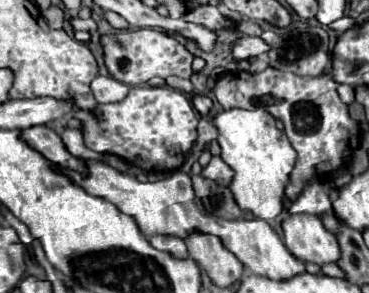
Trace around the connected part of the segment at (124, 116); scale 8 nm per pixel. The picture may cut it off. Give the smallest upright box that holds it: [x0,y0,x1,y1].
[75,86,199,172]

